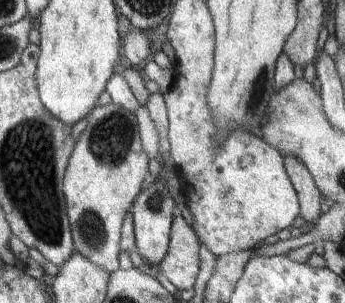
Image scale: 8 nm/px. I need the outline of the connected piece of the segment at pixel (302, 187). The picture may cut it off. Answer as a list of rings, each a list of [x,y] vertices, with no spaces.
[[[293,155],[283,159],[285,169],[299,198],[299,215],[304,218],[305,223],[311,222],[316,226],[322,214],[320,209],[322,198],[318,187],[306,167]]]

